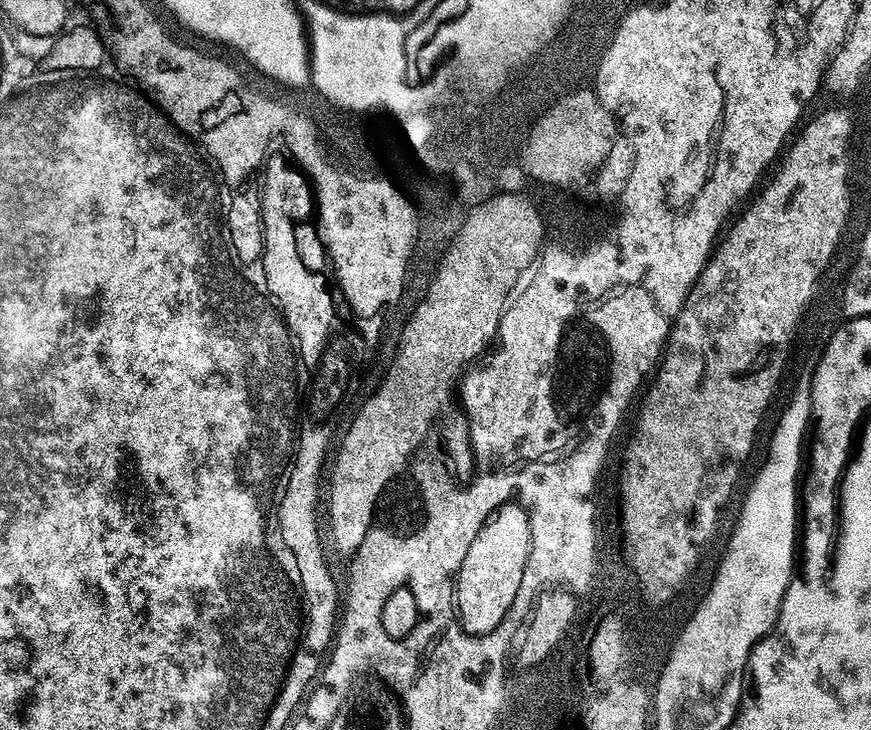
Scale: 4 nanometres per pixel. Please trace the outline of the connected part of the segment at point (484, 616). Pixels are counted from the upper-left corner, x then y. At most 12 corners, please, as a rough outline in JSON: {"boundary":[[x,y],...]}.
{"boundary":[[504,504],[462,562],[474,635],[497,632],[530,572],[532,523]]}

